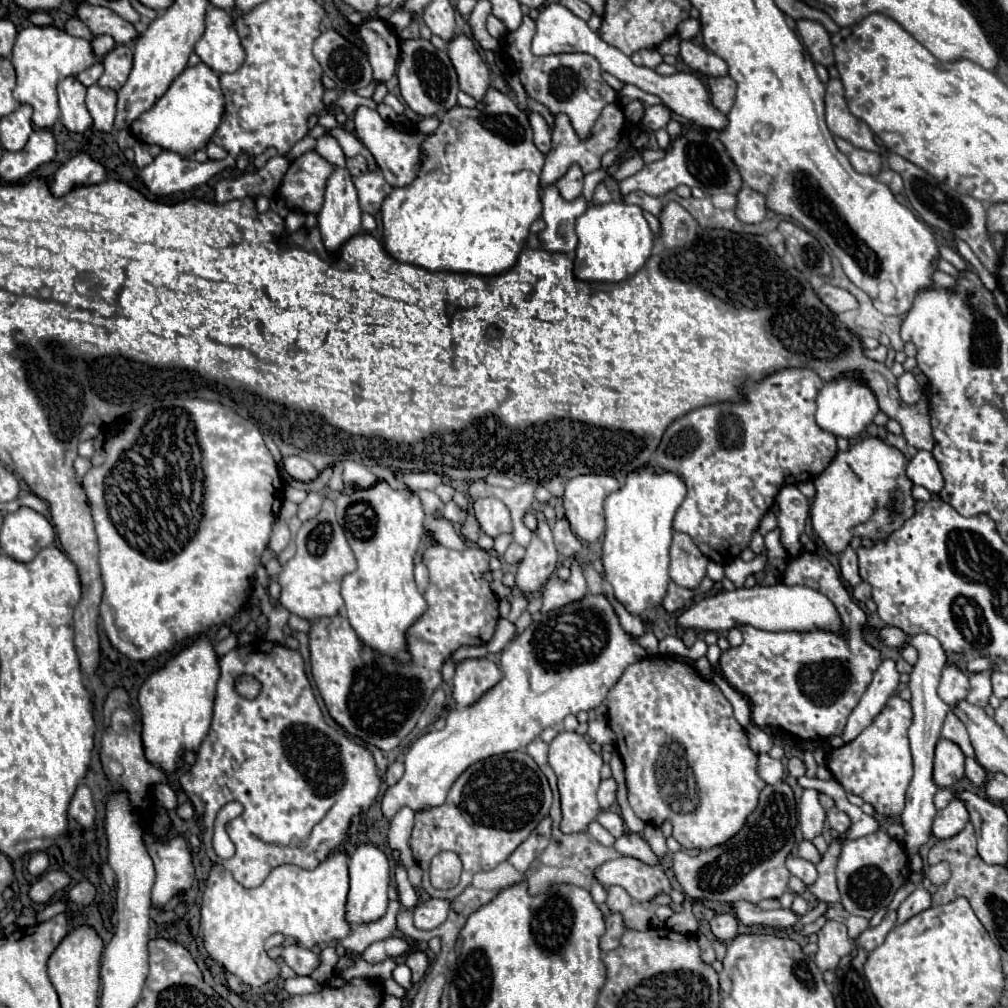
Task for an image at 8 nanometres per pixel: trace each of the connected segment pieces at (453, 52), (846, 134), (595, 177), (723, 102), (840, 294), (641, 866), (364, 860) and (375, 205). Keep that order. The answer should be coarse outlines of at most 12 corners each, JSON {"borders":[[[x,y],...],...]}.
{"borders":[[[472,39],[450,41],[460,89],[482,101],[490,71]],[[840,79],[826,87],[826,123],[834,135],[868,149],[868,125],[848,111]],[[604,169],[592,171],[584,177],[584,197],[592,203],[594,189],[604,177]],[[708,77],[712,103],[728,113],[736,99],[736,83]],[[826,283],[816,293],[834,313],[858,309],[856,297]],[[634,857],[594,871],[604,889],[620,885],[638,903],[672,889],[660,865]],[[374,845],[348,859],[346,921],[372,923],[388,907],[390,865]],[[380,169],[354,177],[360,209],[376,215],[392,187]]]}

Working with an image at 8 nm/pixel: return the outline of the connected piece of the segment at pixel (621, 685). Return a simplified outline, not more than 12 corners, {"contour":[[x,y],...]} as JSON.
{"contour":[[670,657],[610,689],[628,803],[724,845],[766,783],[732,705]]}

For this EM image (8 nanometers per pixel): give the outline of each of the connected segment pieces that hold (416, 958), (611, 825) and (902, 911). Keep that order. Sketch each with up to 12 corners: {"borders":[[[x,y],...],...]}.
{"borders":[[[414,951],[406,957],[412,971],[412,981],[426,975],[428,959],[424,953]],[[602,811],[596,819],[614,837],[624,835],[624,821],[614,811]],[[918,887],[898,907],[898,925],[932,905],[930,893]]]}

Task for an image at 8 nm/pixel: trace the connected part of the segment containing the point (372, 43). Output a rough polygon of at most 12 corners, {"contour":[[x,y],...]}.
{"contour":[[382,19],[360,25],[374,79],[396,73],[400,41]]}

